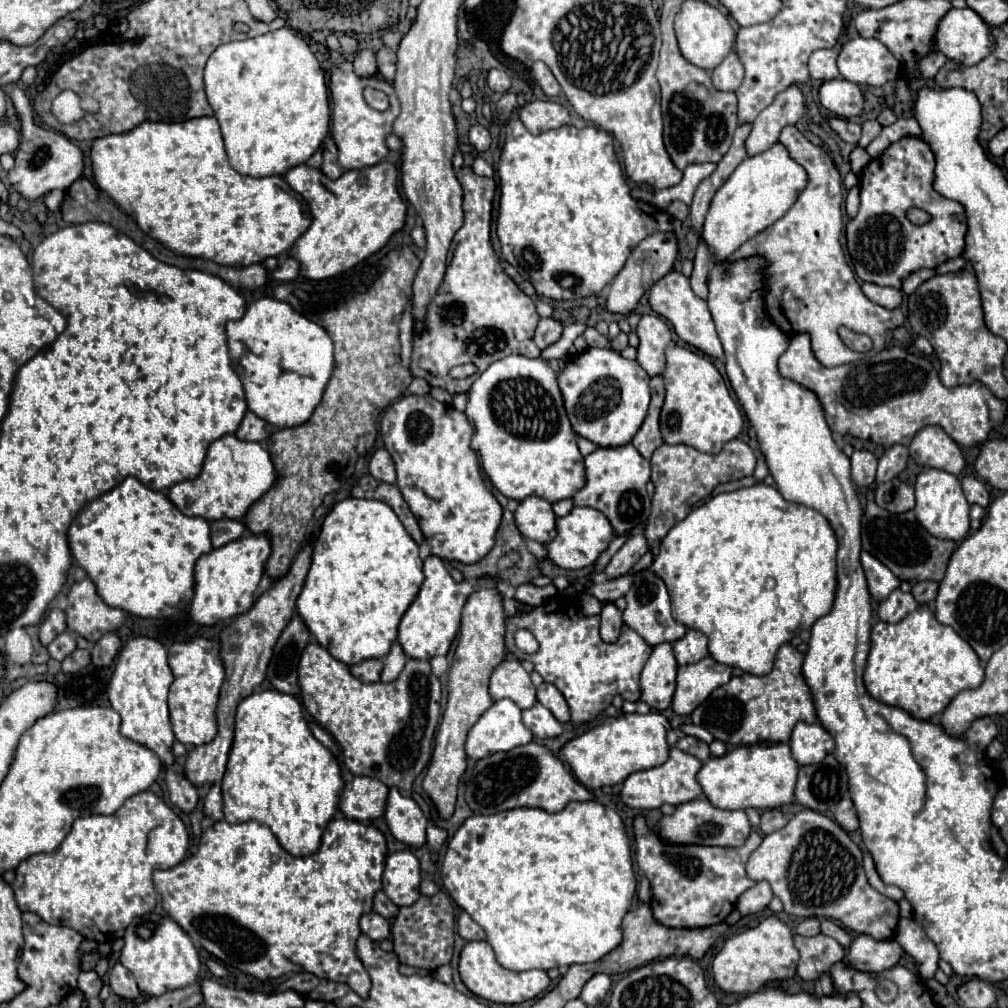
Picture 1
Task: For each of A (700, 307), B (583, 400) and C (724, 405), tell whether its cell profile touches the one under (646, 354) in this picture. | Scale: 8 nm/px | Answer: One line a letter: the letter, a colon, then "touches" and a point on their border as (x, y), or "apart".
A: touches (664, 320)
B: touches (642, 368)
C: touches (665, 358)

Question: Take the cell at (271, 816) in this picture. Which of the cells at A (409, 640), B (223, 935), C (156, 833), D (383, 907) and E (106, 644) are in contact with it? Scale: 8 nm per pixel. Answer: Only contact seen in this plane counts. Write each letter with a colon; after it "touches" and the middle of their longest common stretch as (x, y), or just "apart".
A: apart
B: touches (277, 838)
C: apart
D: apart
E: apart

